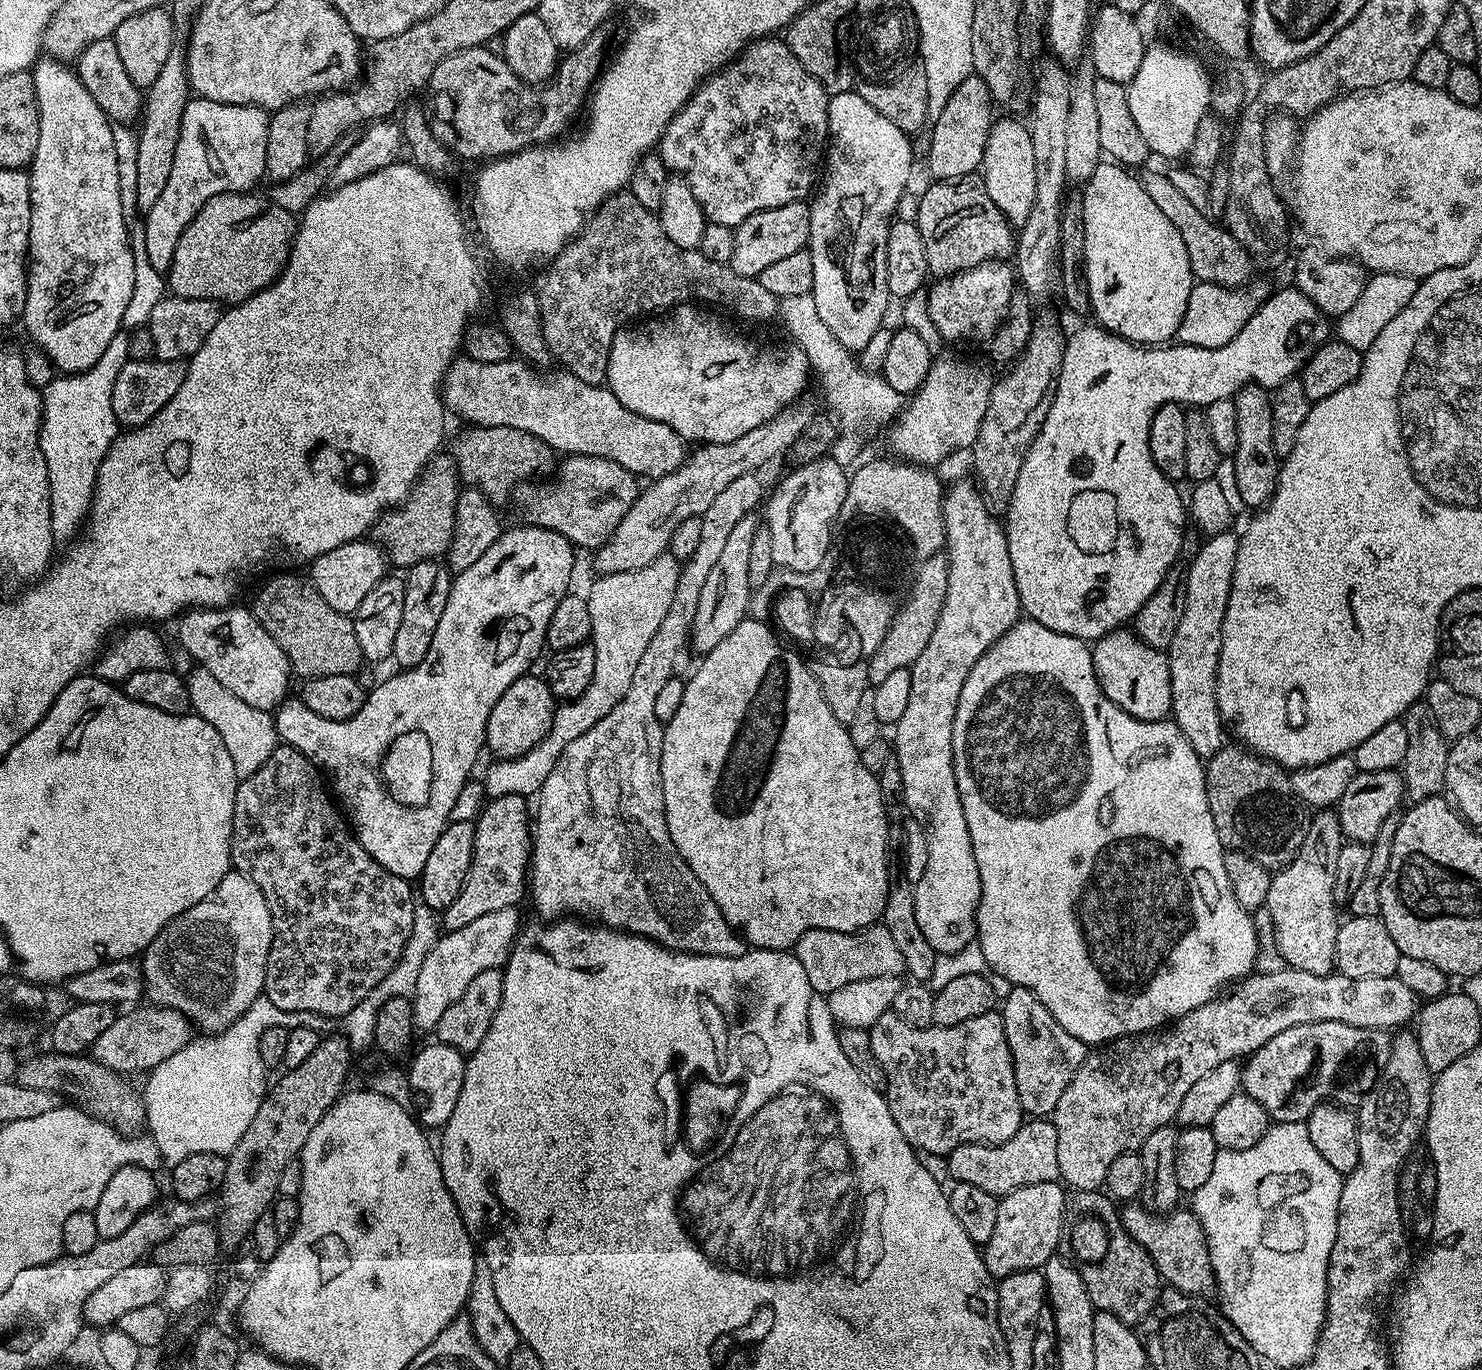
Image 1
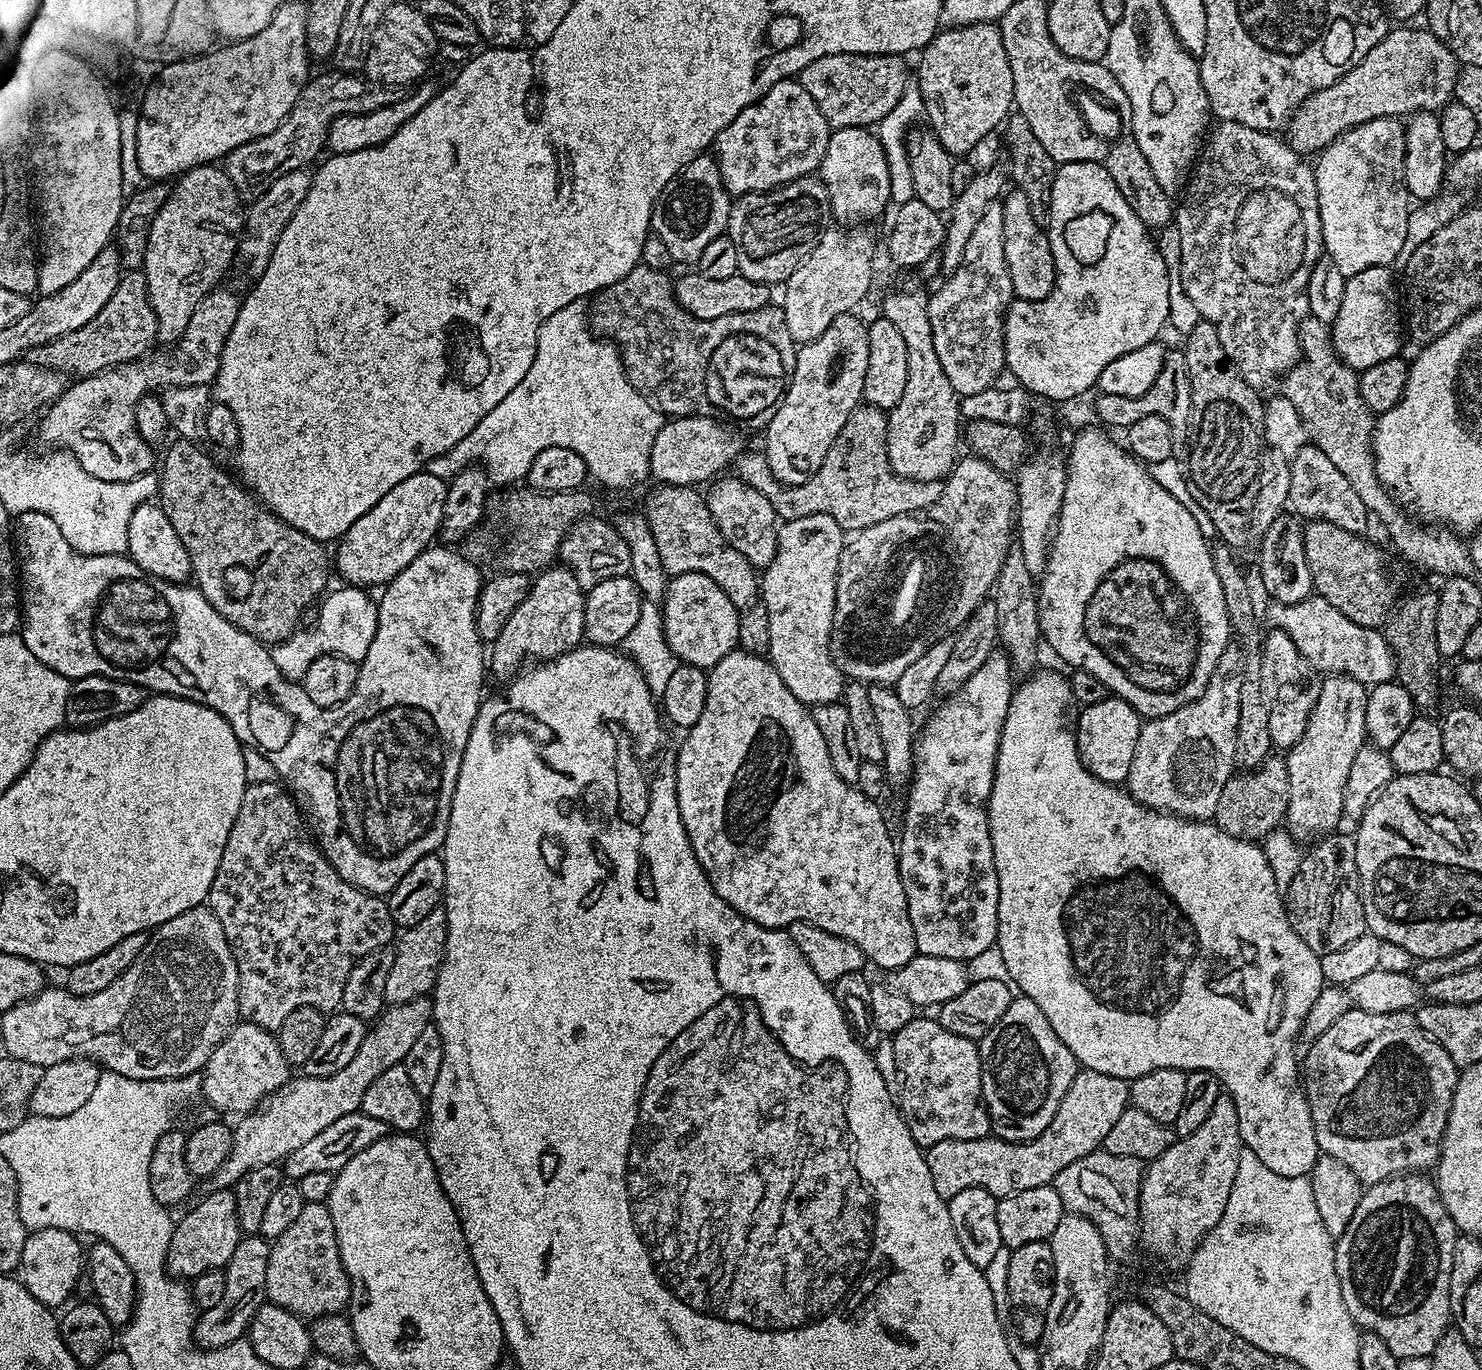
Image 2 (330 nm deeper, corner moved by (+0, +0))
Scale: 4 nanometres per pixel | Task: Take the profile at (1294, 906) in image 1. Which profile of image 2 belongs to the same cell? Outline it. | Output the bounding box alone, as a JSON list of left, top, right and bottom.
[1286,674,1368,838]

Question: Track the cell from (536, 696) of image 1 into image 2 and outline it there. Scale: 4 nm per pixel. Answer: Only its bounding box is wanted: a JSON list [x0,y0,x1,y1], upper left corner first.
[490,566,585,682]

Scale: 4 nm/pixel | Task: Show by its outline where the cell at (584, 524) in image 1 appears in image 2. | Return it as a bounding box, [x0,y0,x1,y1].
[642,484,760,609]

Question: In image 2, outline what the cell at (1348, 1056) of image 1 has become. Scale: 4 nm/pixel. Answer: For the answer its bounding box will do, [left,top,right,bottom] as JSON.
[1302,1006,1458,1186]

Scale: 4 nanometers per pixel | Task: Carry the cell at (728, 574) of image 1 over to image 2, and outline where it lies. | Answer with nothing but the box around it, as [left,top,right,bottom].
[762,312,869,484]

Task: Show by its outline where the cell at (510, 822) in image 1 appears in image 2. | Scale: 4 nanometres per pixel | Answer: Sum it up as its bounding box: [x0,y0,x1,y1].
[385,907,446,1005]

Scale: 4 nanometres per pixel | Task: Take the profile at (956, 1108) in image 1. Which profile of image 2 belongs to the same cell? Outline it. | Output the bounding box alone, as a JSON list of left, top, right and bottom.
[891,1018,992,1149]

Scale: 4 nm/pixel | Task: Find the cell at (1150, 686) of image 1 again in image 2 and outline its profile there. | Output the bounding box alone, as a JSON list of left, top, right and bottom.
[1076,694,1142,785]

